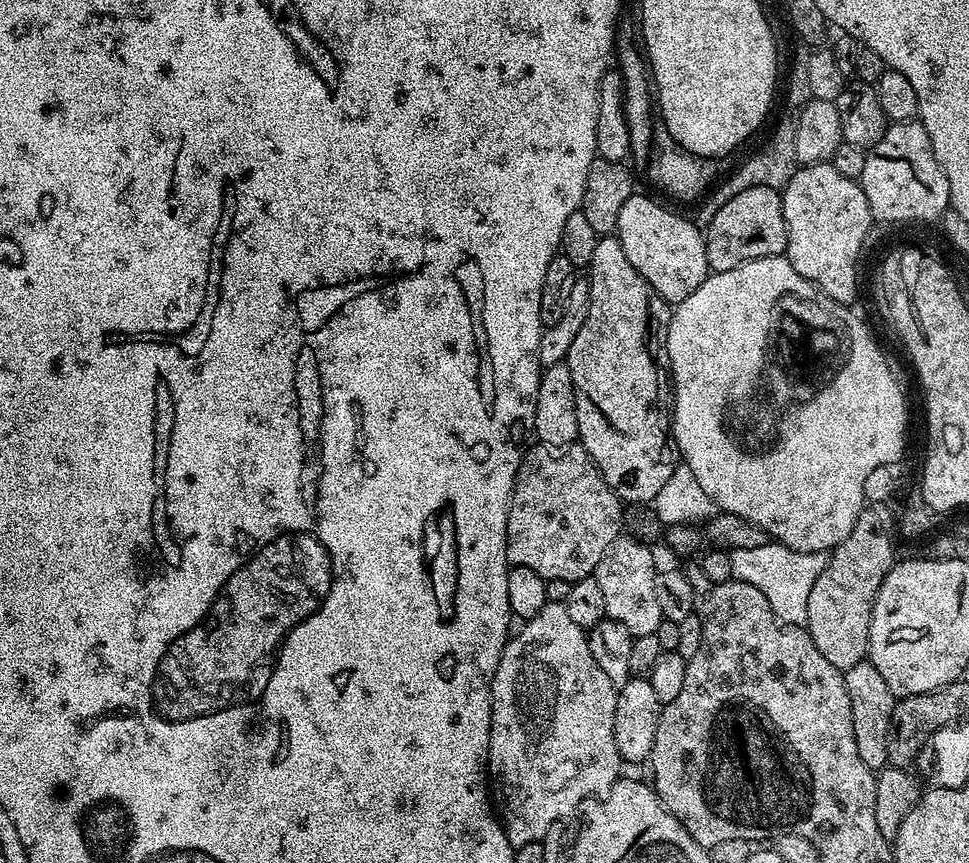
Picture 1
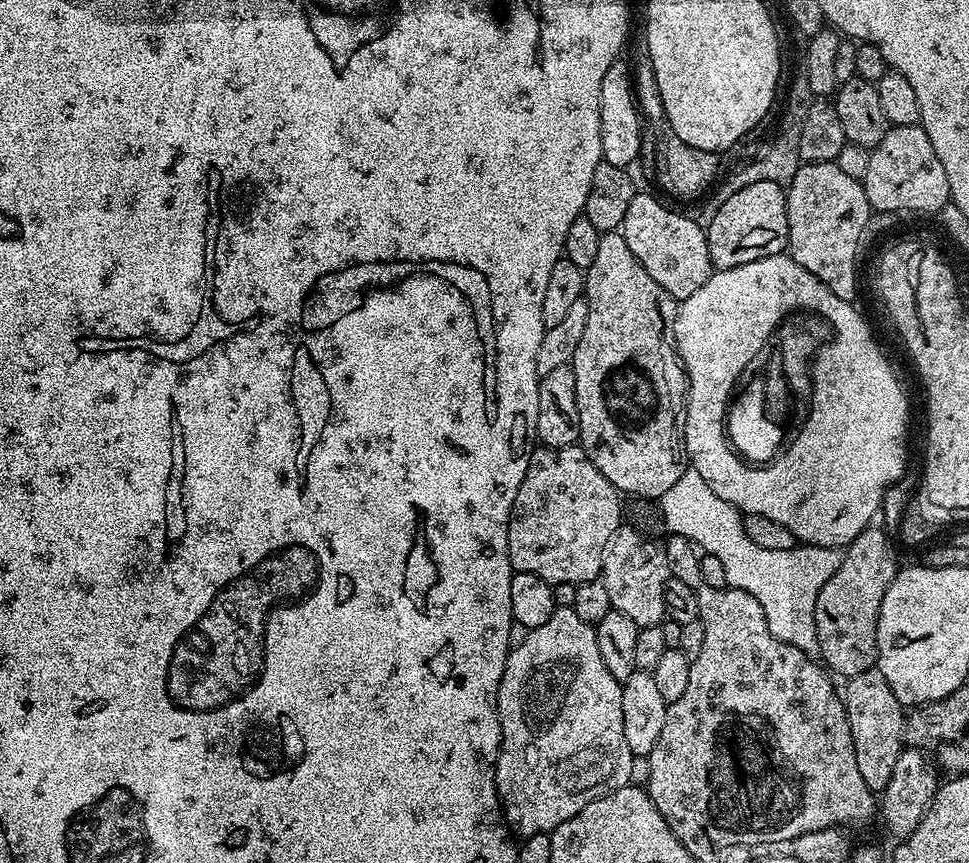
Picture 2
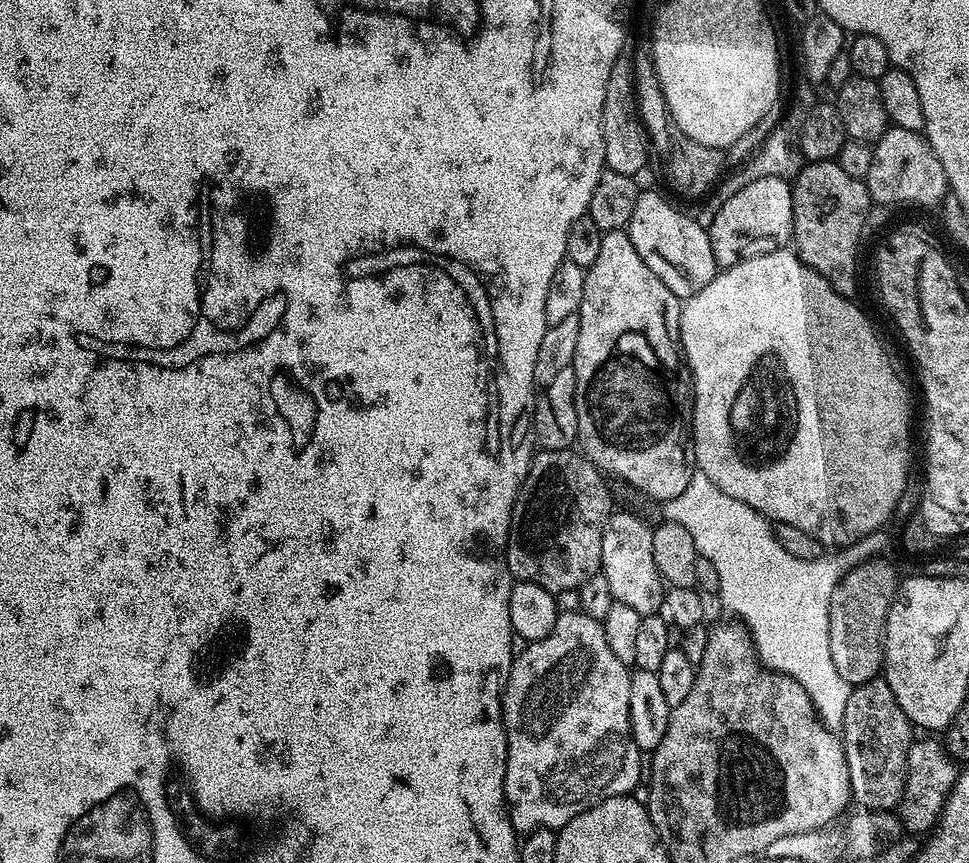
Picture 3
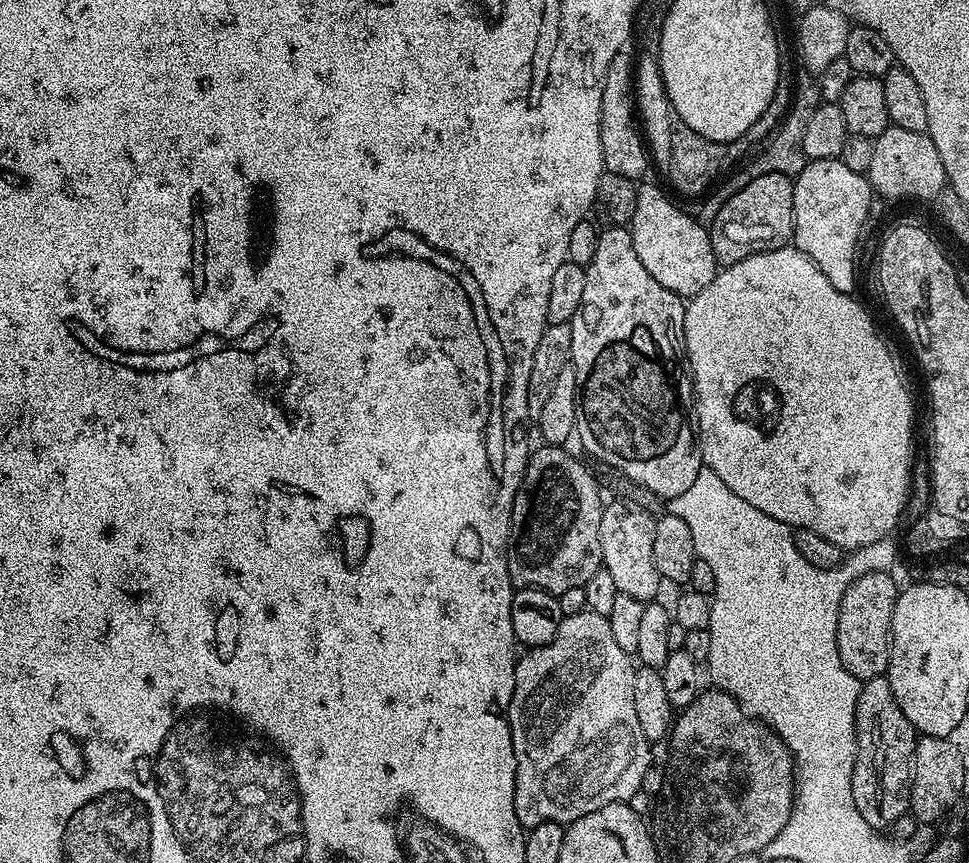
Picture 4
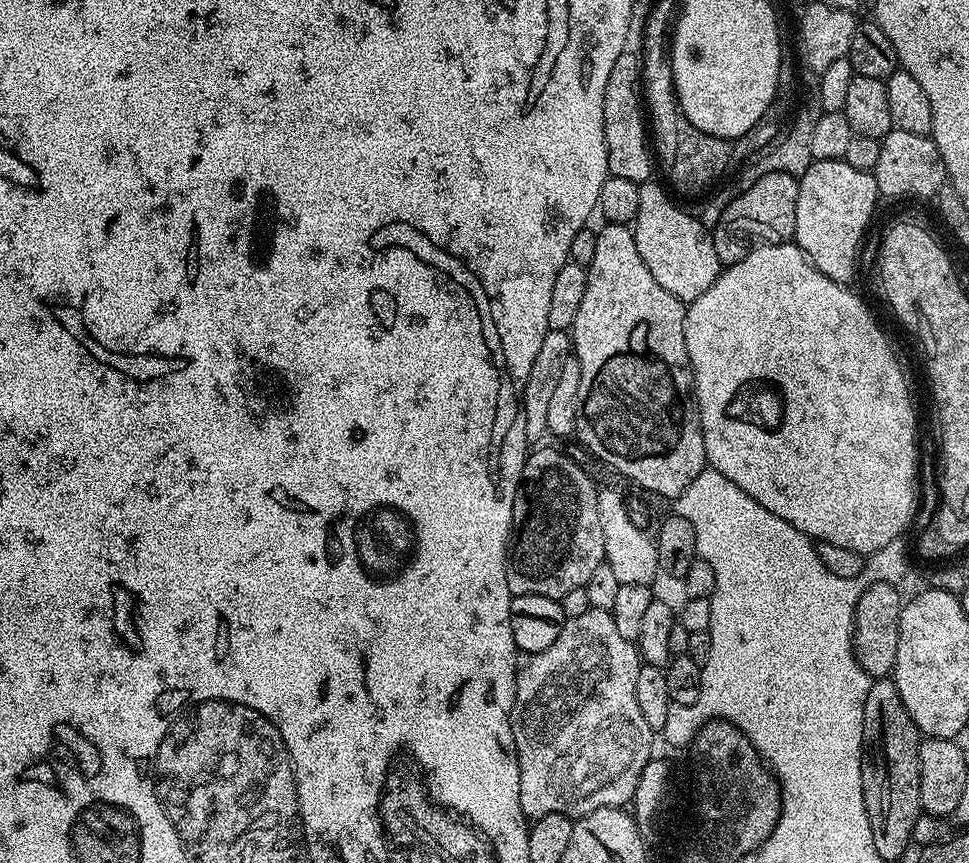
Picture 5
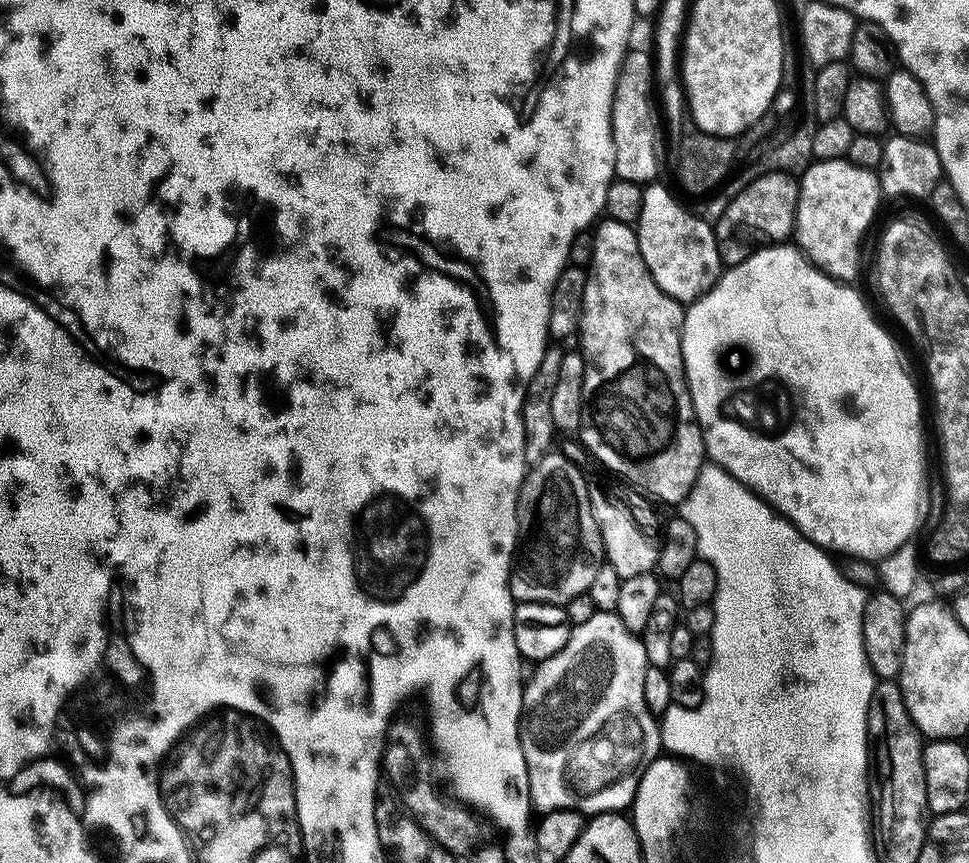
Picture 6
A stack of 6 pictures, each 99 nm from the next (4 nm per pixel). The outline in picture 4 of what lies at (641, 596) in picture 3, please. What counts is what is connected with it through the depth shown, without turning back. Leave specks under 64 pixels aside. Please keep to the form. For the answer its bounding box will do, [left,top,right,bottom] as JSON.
[600,500,662,602]

